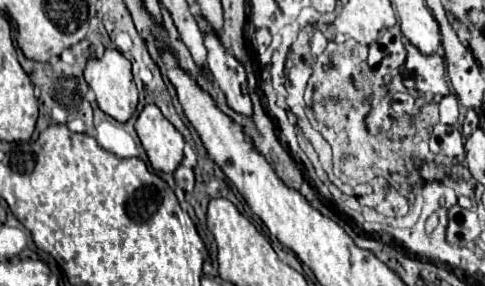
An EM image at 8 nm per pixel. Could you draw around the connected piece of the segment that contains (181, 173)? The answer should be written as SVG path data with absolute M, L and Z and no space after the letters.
M179 165L177 171L174 172L175 189L174 192L182 209L186 210L190 215L193 213L192 207L186 201L186 192L192 191L195 185L195 174L193 169Z

